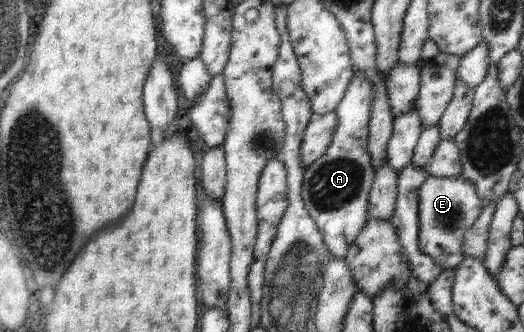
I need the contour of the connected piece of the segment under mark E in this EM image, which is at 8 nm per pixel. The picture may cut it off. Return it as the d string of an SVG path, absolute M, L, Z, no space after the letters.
M428 175L418 189L419 234L418 247L430 256L443 270L455 270L464 259L462 239L464 233L476 223L483 208L483 202L476 187L464 177L439 178Z

